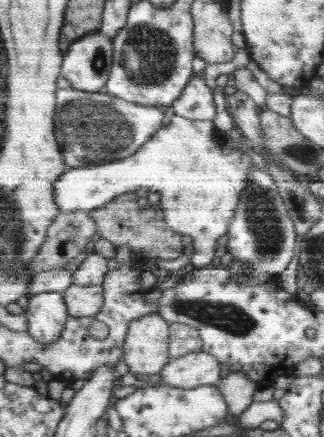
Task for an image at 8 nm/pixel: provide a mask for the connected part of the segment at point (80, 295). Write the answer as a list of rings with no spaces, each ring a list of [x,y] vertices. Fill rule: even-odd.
[[[71,285],[63,292],[67,310],[72,317],[96,316],[105,303],[101,285],[77,286]]]

